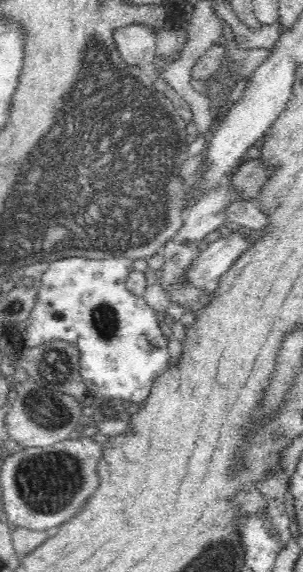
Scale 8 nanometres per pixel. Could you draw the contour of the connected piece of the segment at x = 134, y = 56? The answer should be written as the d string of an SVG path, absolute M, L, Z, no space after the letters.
M131 24L114 32L114 42L122 60L134 67L150 67L157 58L156 33L144 24Z

